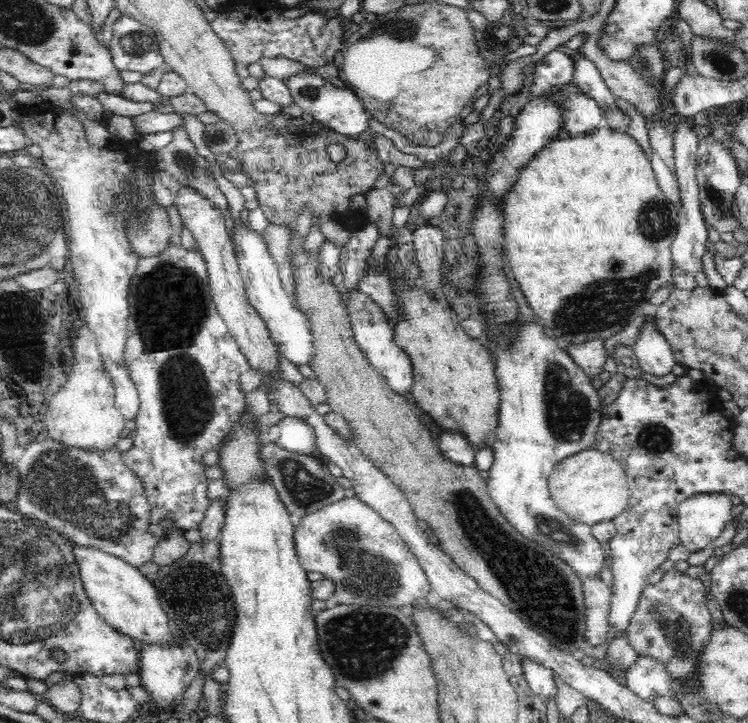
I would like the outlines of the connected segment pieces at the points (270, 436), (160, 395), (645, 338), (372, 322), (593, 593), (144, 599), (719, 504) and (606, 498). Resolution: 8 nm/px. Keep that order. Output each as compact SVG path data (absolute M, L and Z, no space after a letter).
M286 416L278 424L267 428L262 436L266 443L274 443L289 452L318 455L314 429L298 417Z
M168 242L168 246L157 254L140 256L128 286L128 310L124 366L135 383L141 404L135 419L133 446L128 452L121 452L121 458L144 485L144 494L150 503L151 524L170 519L184 532L198 529L209 505L203 457L223 442L247 410L240 376L250 370L250 365L228 332L226 321L216 310L207 262L196 245L194 249L186 249Z
M654 316L641 323L640 333L632 350L636 353L641 370L654 376L664 376L677 364L670 343L656 327Z
M351 290L347 296L347 309L352 323L353 336L364 353L365 360L376 369L376 372L380 373L380 376L384 377L384 381L391 390L394 390L394 393L401 396L410 393L414 386L414 367L411 358L395 343L394 329L386 319L384 311L380 309L380 305L364 292Z
M598 576L584 578L583 593L587 630L585 638L592 647L606 642L608 630L608 610L610 607L610 588Z
M72 544L84 590L93 607L108 626L134 639L137 644L162 643L170 638L170 619L162 608L153 581L148 580L138 567L124 562L94 546Z
M706 493L691 495L690 498L680 502L677 508L677 520L680 528L680 544L690 552L700 552L710 542L716 540L724 531L726 523L732 519L731 495L724 493Z
M582 450L556 464L549 475L548 488L552 500L560 510L571 520L590 527L612 521L628 506L628 479L623 467L609 453L598 450Z

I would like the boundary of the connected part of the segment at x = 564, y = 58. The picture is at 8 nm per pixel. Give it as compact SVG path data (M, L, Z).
M558 50L546 54L535 64L533 84L535 90L548 90L548 86L563 85L573 79L574 59Z

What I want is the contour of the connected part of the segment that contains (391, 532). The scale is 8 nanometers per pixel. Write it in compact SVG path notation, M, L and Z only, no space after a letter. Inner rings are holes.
M356 495L304 516L295 526L293 538L296 556L308 572L320 572L336 584L327 608L336 605L384 604L410 606L423 603L431 584L415 554L409 549L396 528Z

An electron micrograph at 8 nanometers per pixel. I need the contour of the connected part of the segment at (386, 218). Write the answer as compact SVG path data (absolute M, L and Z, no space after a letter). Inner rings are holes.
M372 188L368 190L368 194L365 195L367 208L366 214L372 223L378 226L380 236L390 236L392 244L395 244L398 237L398 232L392 231L392 210L394 210L394 197L389 192L389 188L378 190L378 188Z

